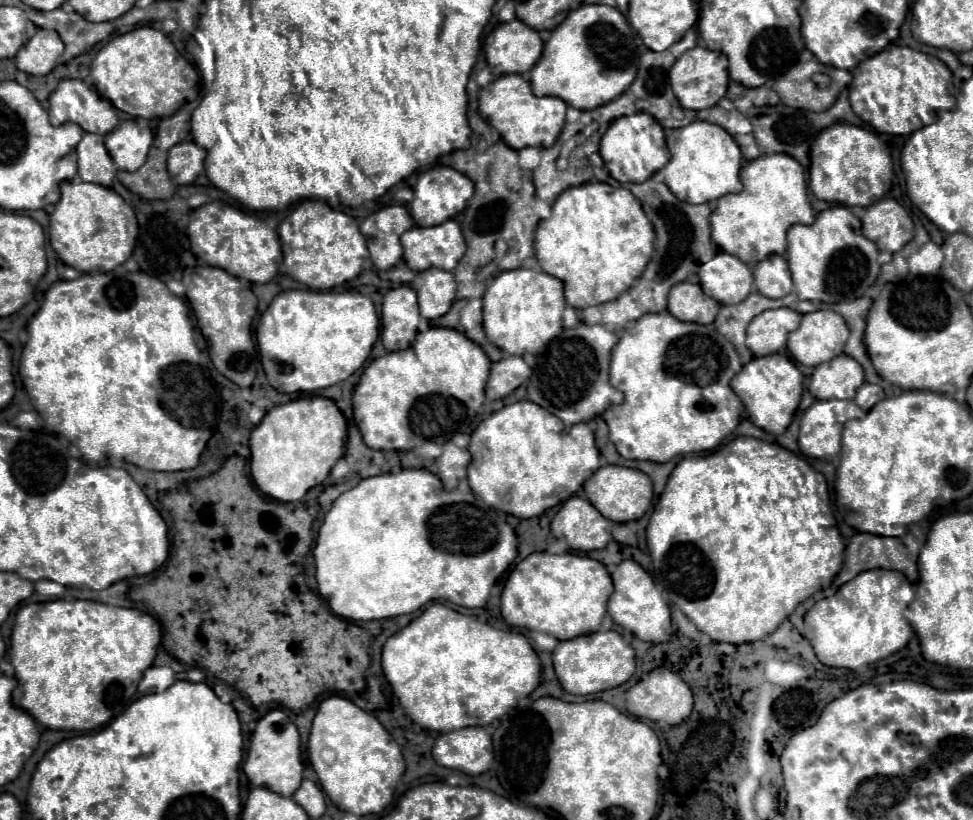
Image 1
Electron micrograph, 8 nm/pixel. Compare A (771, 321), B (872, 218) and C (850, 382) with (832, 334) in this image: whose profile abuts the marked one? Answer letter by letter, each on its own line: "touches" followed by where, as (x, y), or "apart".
A: touches (791, 333)
B: apart
C: touches (832, 358)

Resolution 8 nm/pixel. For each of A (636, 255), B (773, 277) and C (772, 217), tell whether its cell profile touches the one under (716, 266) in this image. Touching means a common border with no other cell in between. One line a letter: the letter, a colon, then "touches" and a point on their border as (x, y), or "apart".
A: apart
B: touches (752, 283)
C: touches (735, 256)

